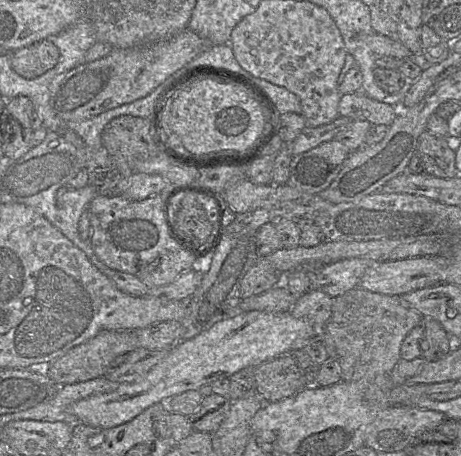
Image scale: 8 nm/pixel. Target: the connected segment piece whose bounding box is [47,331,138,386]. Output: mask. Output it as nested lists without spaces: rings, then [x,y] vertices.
[[[102,331],[49,363],[47,376],[60,386],[96,379],[121,365],[137,348],[134,331]]]

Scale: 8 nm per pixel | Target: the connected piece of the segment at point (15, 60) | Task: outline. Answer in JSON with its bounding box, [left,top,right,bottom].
[8,40,60,79]

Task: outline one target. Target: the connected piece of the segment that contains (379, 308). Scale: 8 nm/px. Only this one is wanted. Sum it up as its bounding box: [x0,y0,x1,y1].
[320,288,424,381]

